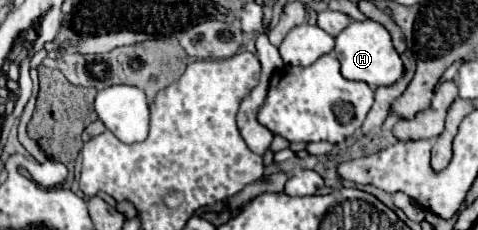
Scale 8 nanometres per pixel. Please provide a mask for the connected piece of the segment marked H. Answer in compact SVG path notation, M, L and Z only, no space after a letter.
M373 19L351 21L335 37L333 55L341 61L343 77L351 79L351 81L365 81L369 85L381 87L381 85L395 83L403 75L403 63L401 63L401 57L391 43L391 35L387 33L387 29L381 23L377 23Z

